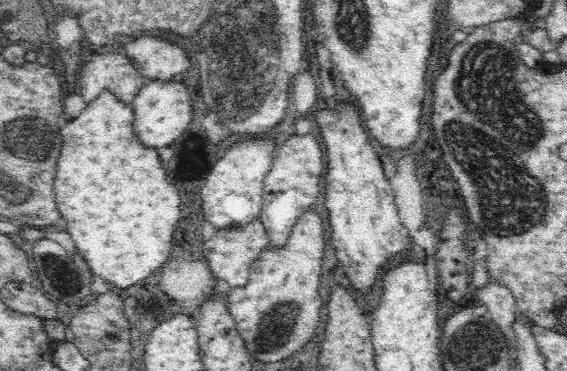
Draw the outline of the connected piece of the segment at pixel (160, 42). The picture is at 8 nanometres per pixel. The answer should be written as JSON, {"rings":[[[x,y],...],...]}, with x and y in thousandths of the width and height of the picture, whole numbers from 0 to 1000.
{"rings":[[[247,94],[219,113],[224,151],[256,216],[307,210],[335,183],[333,148],[300,100]]]}

